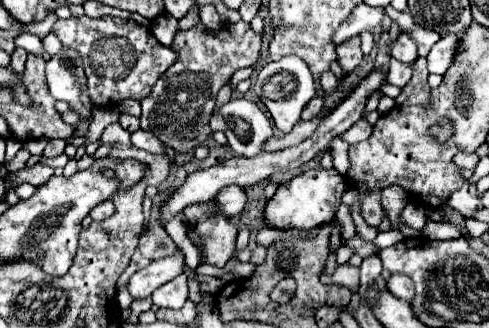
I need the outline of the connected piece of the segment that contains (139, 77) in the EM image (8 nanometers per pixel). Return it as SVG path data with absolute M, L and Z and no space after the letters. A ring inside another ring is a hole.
M81 16L57 20L53 32L61 40L63 48L81 54L83 68L87 72L89 98L95 106L117 106L119 100L147 98L155 86L155 80L159 80L159 76L179 58L171 46L163 46L147 26L137 24L135 20Z

